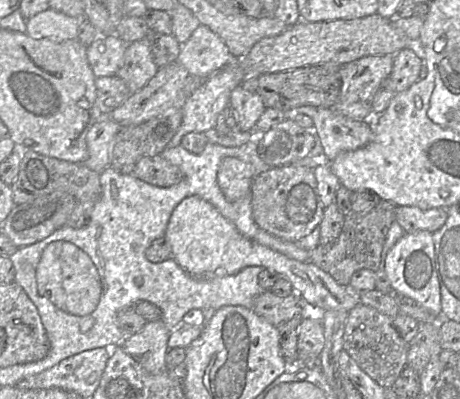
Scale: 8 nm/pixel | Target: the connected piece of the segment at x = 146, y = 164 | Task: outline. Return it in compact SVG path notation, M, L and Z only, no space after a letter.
M160 155L141 156L132 175L148 184L163 188L175 185L183 178L183 173L179 167Z

